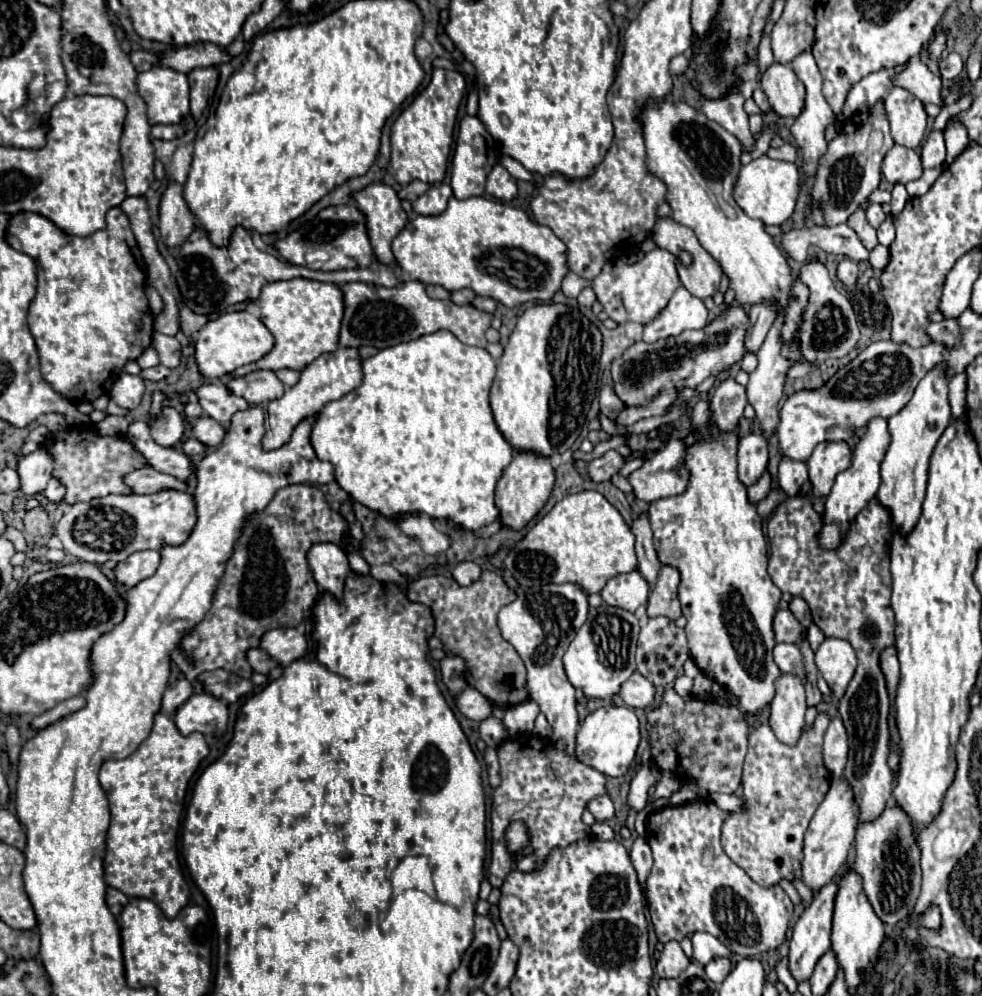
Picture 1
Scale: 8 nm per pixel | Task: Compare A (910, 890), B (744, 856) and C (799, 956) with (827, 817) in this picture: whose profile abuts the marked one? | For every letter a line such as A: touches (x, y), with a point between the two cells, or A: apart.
A: touches (854, 840)
B: touches (807, 828)
C: touches (824, 885)

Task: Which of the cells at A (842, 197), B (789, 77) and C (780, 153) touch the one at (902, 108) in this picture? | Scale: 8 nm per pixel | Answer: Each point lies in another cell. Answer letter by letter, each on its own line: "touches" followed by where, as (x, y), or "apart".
A: touches (888, 122)
B: apart
C: apart

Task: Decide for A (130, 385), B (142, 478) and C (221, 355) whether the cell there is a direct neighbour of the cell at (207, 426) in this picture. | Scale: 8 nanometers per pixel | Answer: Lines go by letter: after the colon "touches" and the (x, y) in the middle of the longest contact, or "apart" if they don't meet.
A: apart
B: apart
C: apart

